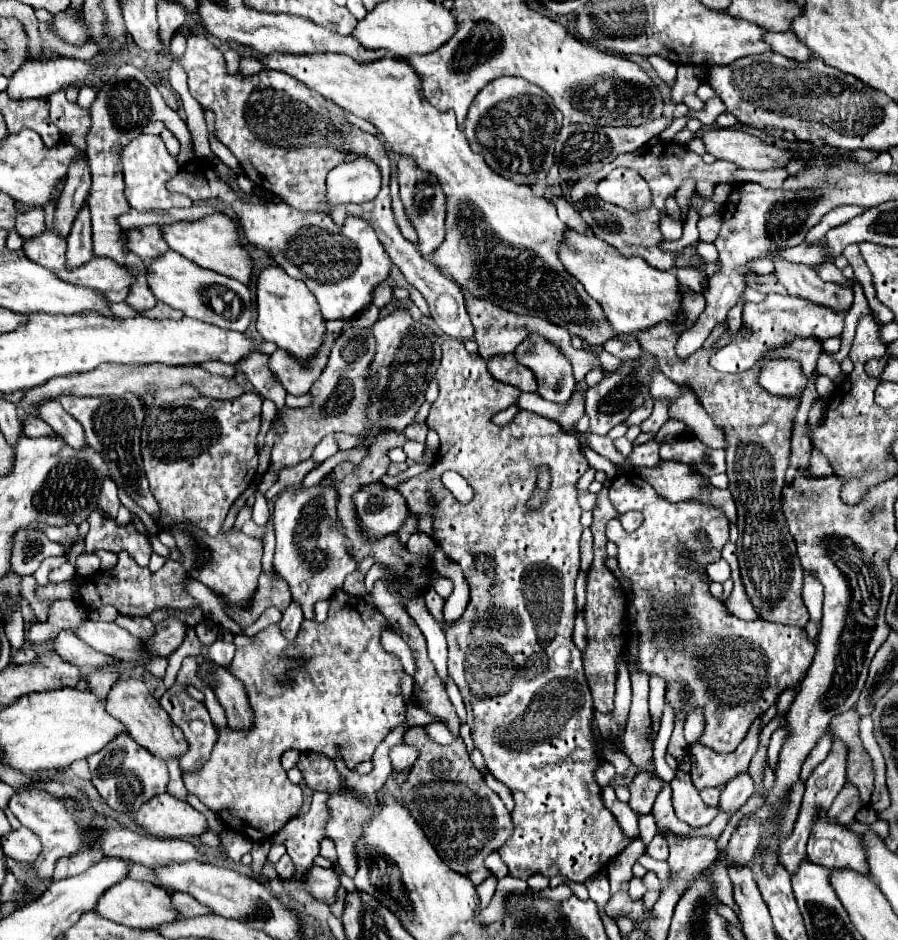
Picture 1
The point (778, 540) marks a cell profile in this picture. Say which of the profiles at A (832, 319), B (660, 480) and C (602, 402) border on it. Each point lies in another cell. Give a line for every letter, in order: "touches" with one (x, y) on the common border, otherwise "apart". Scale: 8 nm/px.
A: touches (759, 358)
B: touches (734, 504)
C: touches (653, 355)

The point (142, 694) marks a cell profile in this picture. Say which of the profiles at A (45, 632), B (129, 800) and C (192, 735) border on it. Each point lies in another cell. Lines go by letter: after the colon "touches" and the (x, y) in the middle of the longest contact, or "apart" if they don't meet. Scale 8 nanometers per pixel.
A: apart
B: touches (144, 746)
C: touches (174, 724)

